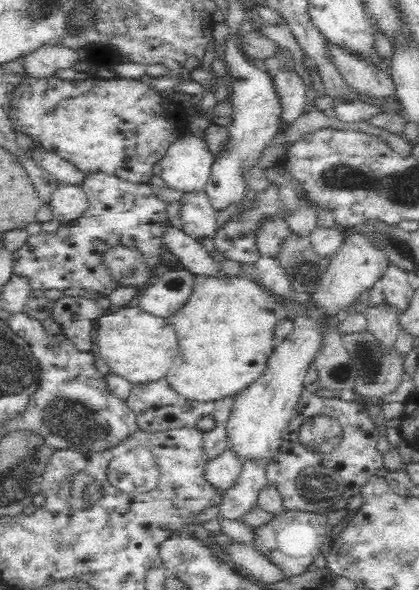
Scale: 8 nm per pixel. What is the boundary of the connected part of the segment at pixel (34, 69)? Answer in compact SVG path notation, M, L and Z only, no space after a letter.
M43 45L24 56L25 76L49 77L57 69L73 68L78 51L65 45Z

